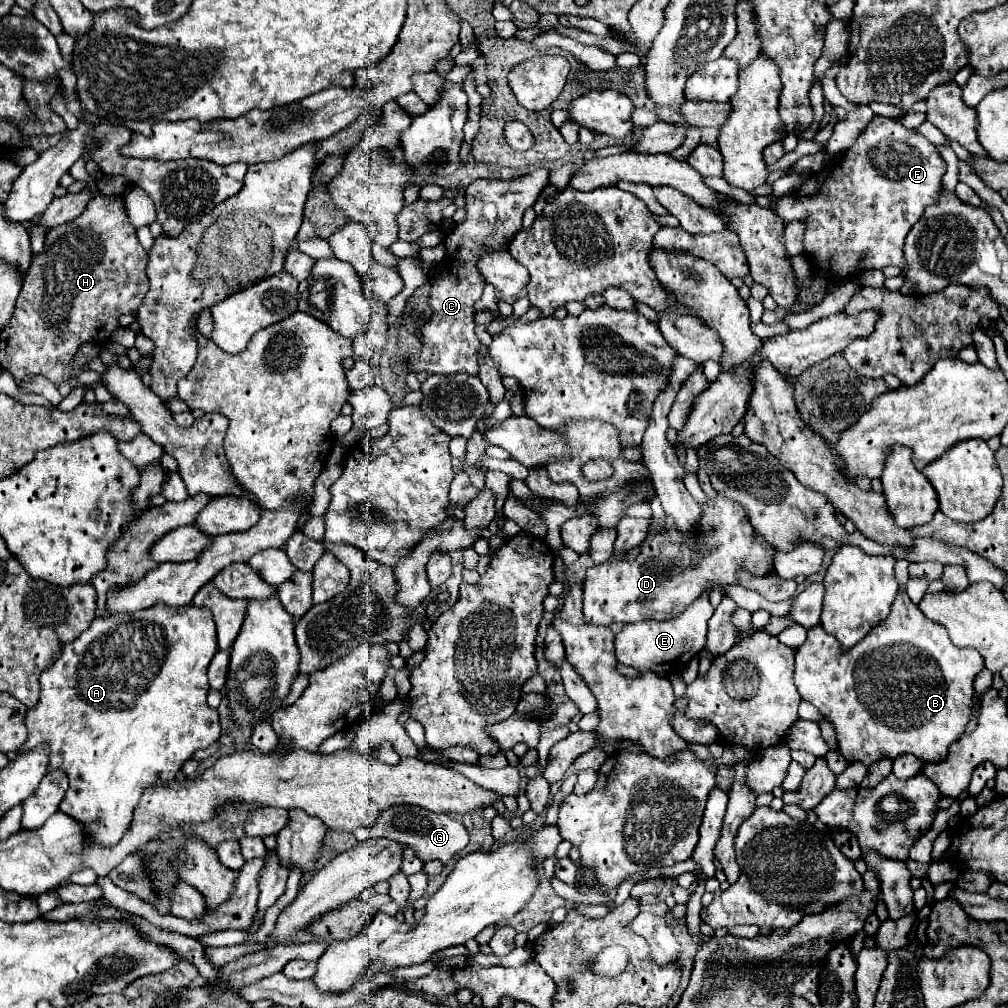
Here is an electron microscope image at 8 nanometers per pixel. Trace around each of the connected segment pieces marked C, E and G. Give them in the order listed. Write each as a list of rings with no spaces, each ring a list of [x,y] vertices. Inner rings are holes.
[[[535,169],[529,175],[515,177],[515,179],[477,179],[465,189],[467,201],[467,217],[447,233],[443,239],[445,245],[445,259],[433,269],[431,277],[431,293],[429,293],[429,307],[431,315],[419,327],[421,351],[415,353],[407,367],[413,373],[427,371],[427,373],[441,373],[441,375],[455,375],[455,373],[469,373],[477,375],[479,363],[479,339],[475,335],[475,309],[473,303],[481,297],[485,279],[477,269],[477,261],[483,253],[489,251],[507,251],[509,241],[515,233],[523,229],[521,217],[525,209],[529,209],[541,191],[549,185],[549,171]]]
[[[703,591],[691,607],[687,607],[681,615],[667,619],[667,621],[641,621],[635,625],[625,625],[619,635],[615,635],[615,653],[617,661],[629,665],[637,671],[655,671],[655,673],[669,673],[669,671],[683,671],[685,665],[699,655],[705,647],[707,637],[707,621],[713,615],[713,607],[709,603],[709,593]]]
[[[393,805],[393,807],[385,809],[371,827],[357,827],[353,833],[355,833],[357,841],[367,841],[371,837],[393,839],[397,843],[413,847],[423,861],[439,859],[445,865],[453,859],[453,855],[457,851],[461,851],[469,843],[469,835],[467,835],[467,829],[463,823],[459,823],[457,819],[453,819],[449,815],[439,817],[433,811],[427,811],[427,809],[421,809],[415,805]]]

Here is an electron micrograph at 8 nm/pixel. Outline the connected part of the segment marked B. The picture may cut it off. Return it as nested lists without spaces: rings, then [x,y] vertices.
[[[899,591],[897,597],[895,597],[895,601],[893,601],[891,615],[889,615],[887,619],[883,619],[881,623],[877,623],[877,625],[867,633],[867,637],[865,637],[863,641],[859,641],[859,643],[857,643],[853,649],[849,649],[847,653],[841,653],[837,639],[835,639],[833,635],[825,633],[821,625],[811,627],[811,629],[807,631],[805,643],[803,643],[803,645],[797,649],[797,653],[795,653],[795,687],[797,687],[799,695],[801,695],[805,701],[809,701],[811,705],[815,705],[815,707],[835,725],[837,741],[839,741],[839,753],[841,753],[849,763],[861,761],[865,767],[869,767],[869,765],[873,765],[875,761],[881,761],[881,759],[897,759],[897,757],[903,755],[903,753],[911,753],[911,755],[915,755],[917,759],[927,761],[927,763],[939,763],[939,761],[945,759],[949,745],[955,743],[955,741],[963,735],[963,731],[965,731],[965,727],[967,727],[967,723],[969,723],[969,713],[971,713],[971,703],[973,703],[973,679],[977,677],[977,673],[979,673],[983,667],[985,667],[985,665],[983,665],[983,657],[979,655],[979,651],[975,651],[975,649],[961,649],[961,647],[953,645],[951,639],[949,639],[949,635],[947,635],[947,631],[945,631],[945,627],[939,625],[939,623],[935,623],[935,621],[931,621],[931,619],[927,619],[927,617],[919,611],[919,607],[917,607],[915,603],[911,603],[911,599],[907,597],[907,593],[905,593],[905,591]]]

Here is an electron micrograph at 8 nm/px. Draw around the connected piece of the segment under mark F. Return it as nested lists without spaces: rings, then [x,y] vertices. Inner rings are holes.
[[[877,115],[857,137],[853,147],[845,151],[845,155],[833,157],[831,167],[805,177],[801,187],[777,197],[771,205],[771,211],[775,211],[785,225],[789,225],[793,219],[805,225],[803,253],[807,253],[818,276],[841,281],[852,272],[859,272],[859,268],[860,271],[882,270],[886,266],[895,265],[903,269],[905,237],[909,229],[919,221],[925,207],[935,203],[943,175],[945,161],[935,145],[931,145],[915,129],[907,129],[901,121]]]

